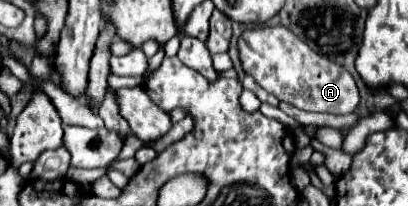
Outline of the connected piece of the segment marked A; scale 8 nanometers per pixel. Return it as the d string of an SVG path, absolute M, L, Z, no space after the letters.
M263 25L245 29L239 37L239 59L243 71L255 79L259 87L303 111L319 111L333 115L349 115L359 105L359 89L355 79L341 65L323 59L307 47L285 25Z

